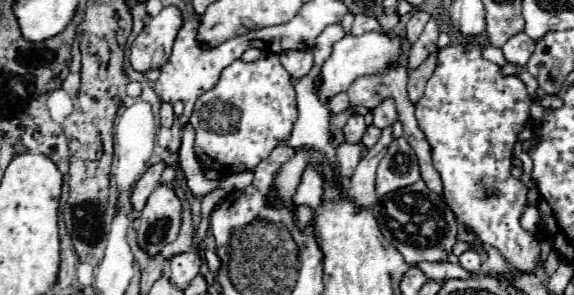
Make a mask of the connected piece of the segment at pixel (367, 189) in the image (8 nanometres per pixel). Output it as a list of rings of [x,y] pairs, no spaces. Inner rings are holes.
[[[388,126],[388,128],[382,130],[382,136],[376,142],[376,146],[370,148],[368,156],[360,160],[360,164],[356,166],[352,178],[348,180],[346,194],[352,196],[356,200],[356,204],[362,204],[362,206],[372,206],[374,204],[374,200],[376,200],[376,194],[374,194],[376,166],[382,160],[382,156],[386,154],[386,148],[390,146],[392,140],[394,140],[392,138],[392,128]]]

